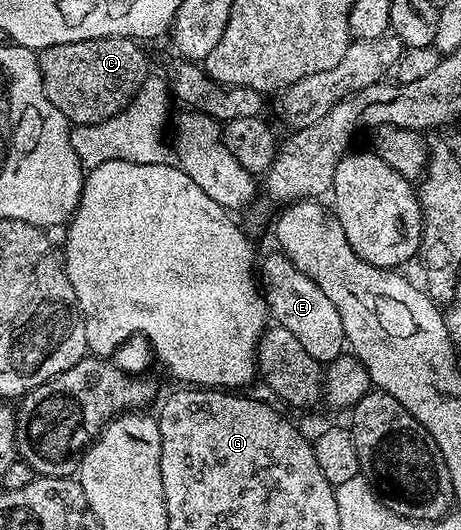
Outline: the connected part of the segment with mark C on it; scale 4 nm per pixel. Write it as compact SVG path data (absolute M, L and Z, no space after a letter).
M102 37L50 45L39 52L42 89L72 125L94 125L114 117L148 79L148 59L139 42L122 37Z

